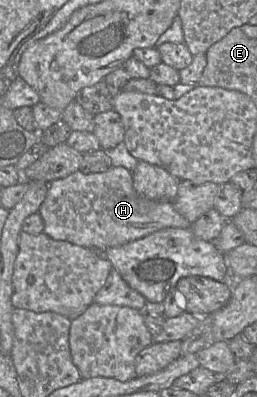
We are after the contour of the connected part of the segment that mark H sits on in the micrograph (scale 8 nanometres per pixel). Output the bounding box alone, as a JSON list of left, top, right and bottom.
[37,166,192,252]

